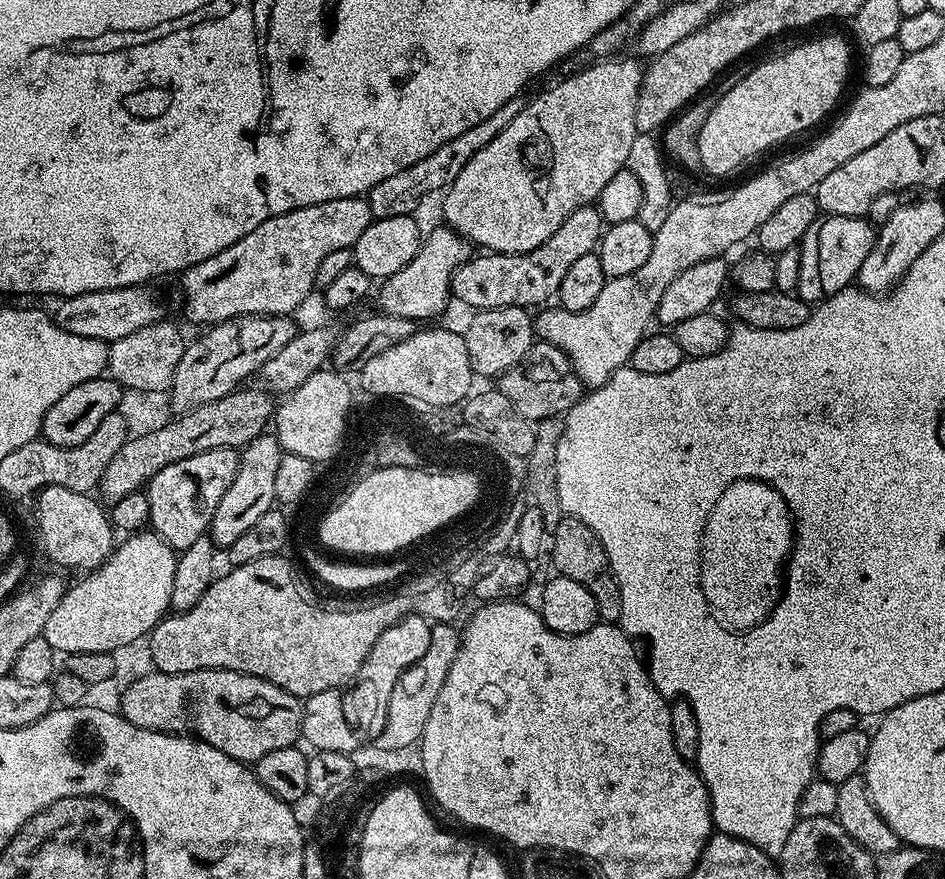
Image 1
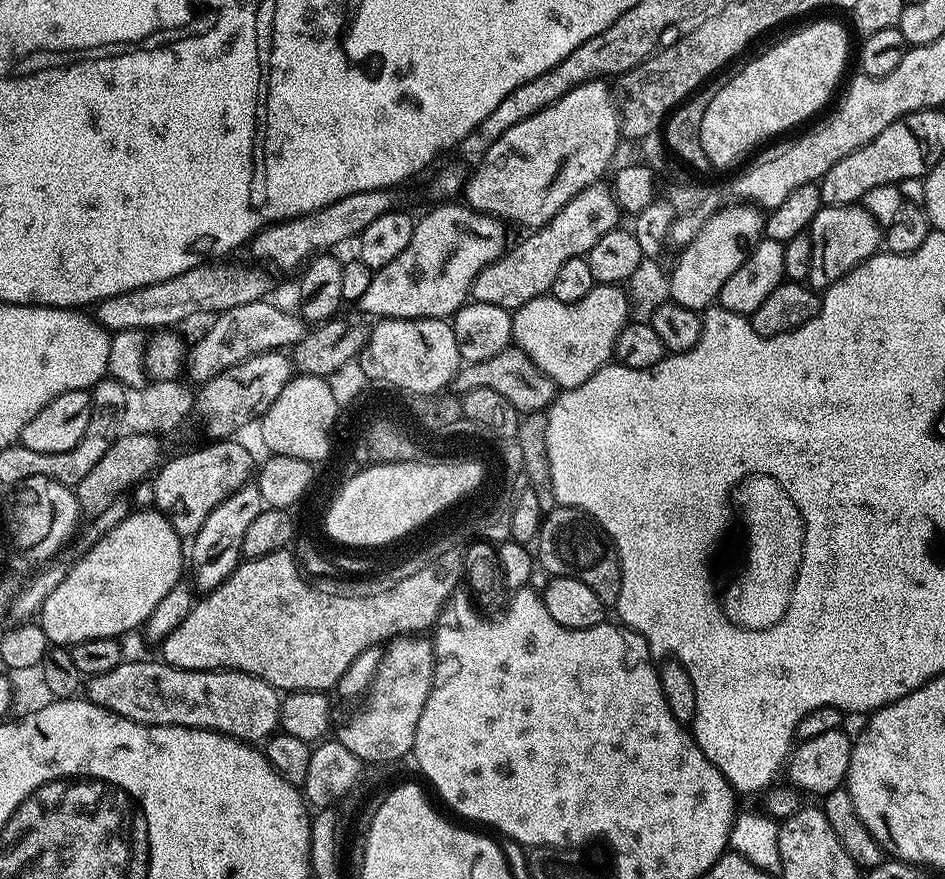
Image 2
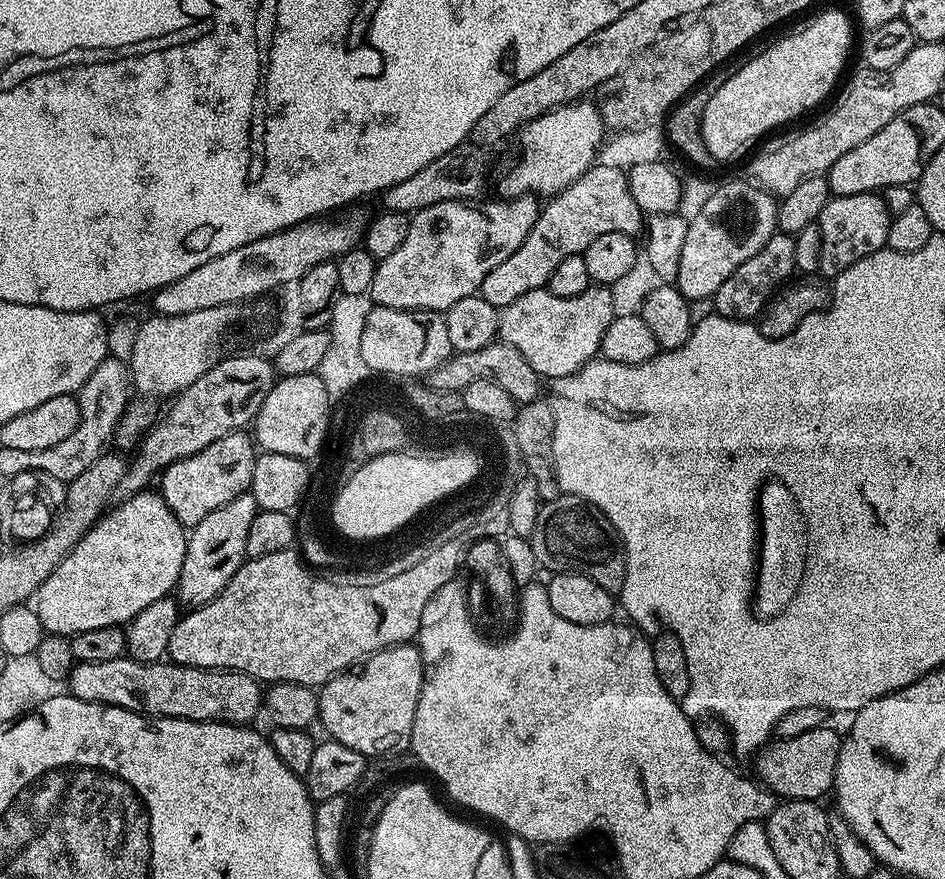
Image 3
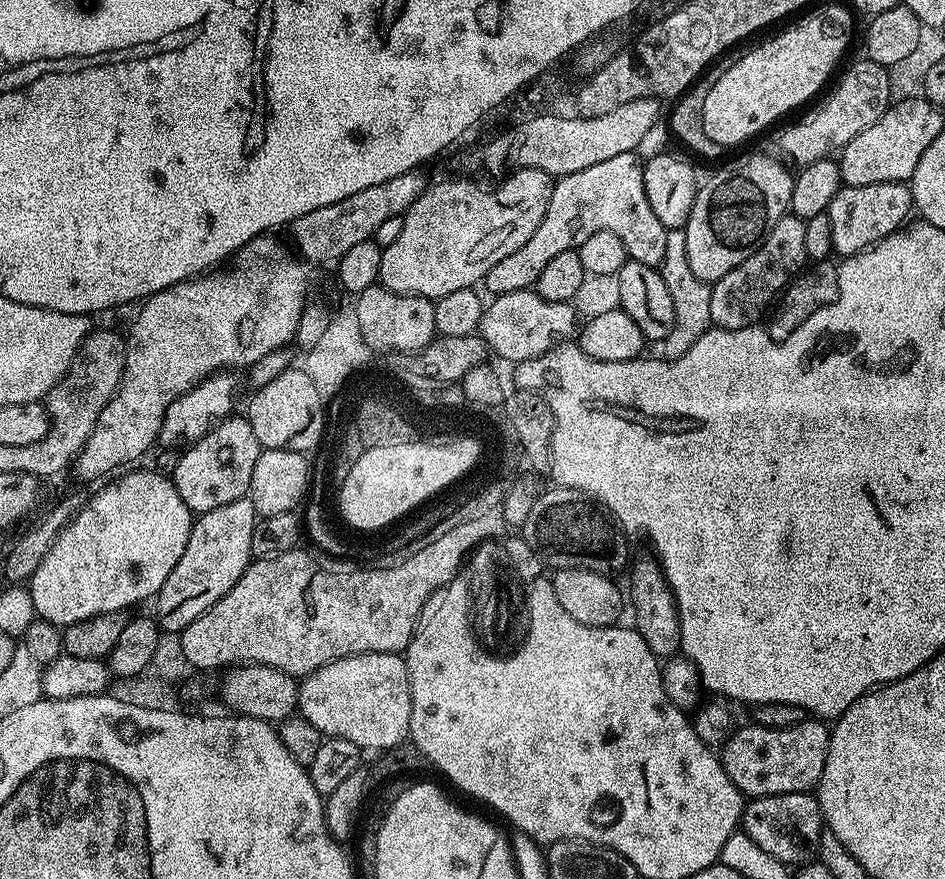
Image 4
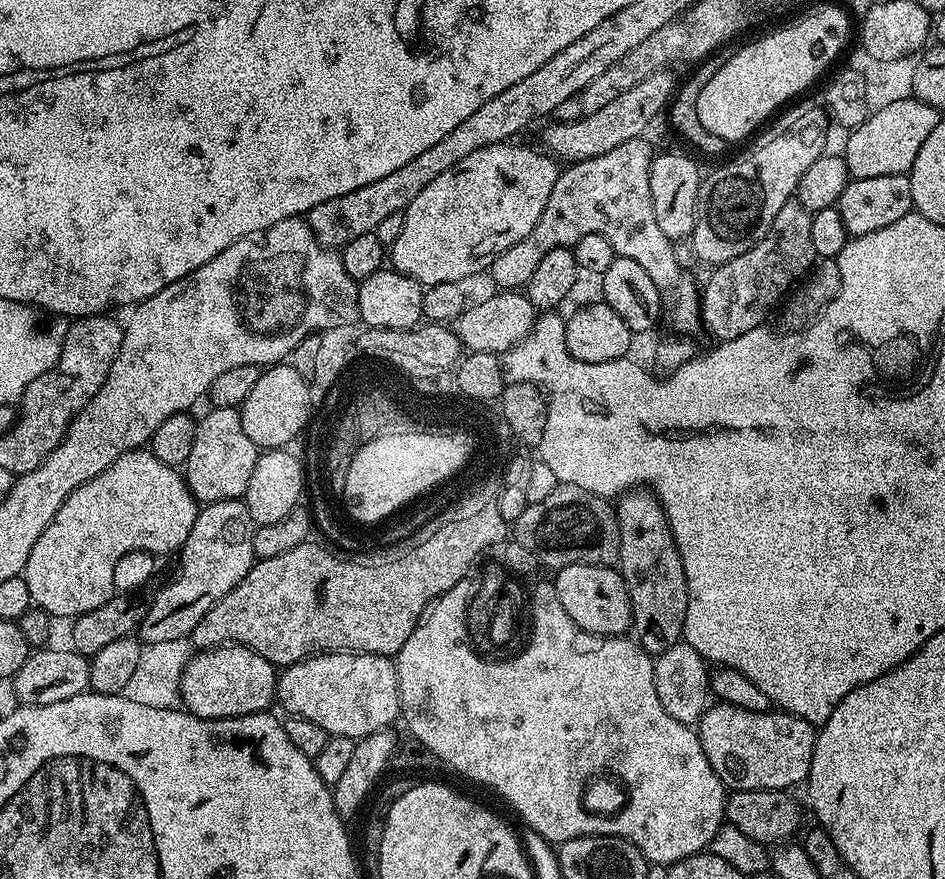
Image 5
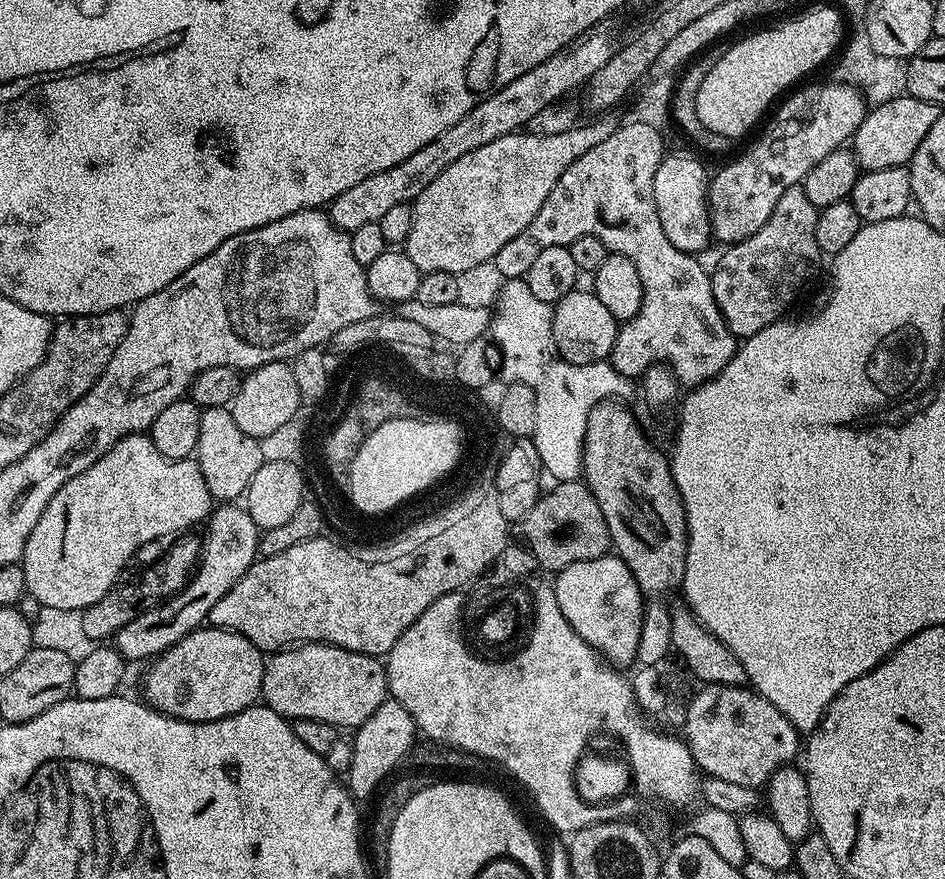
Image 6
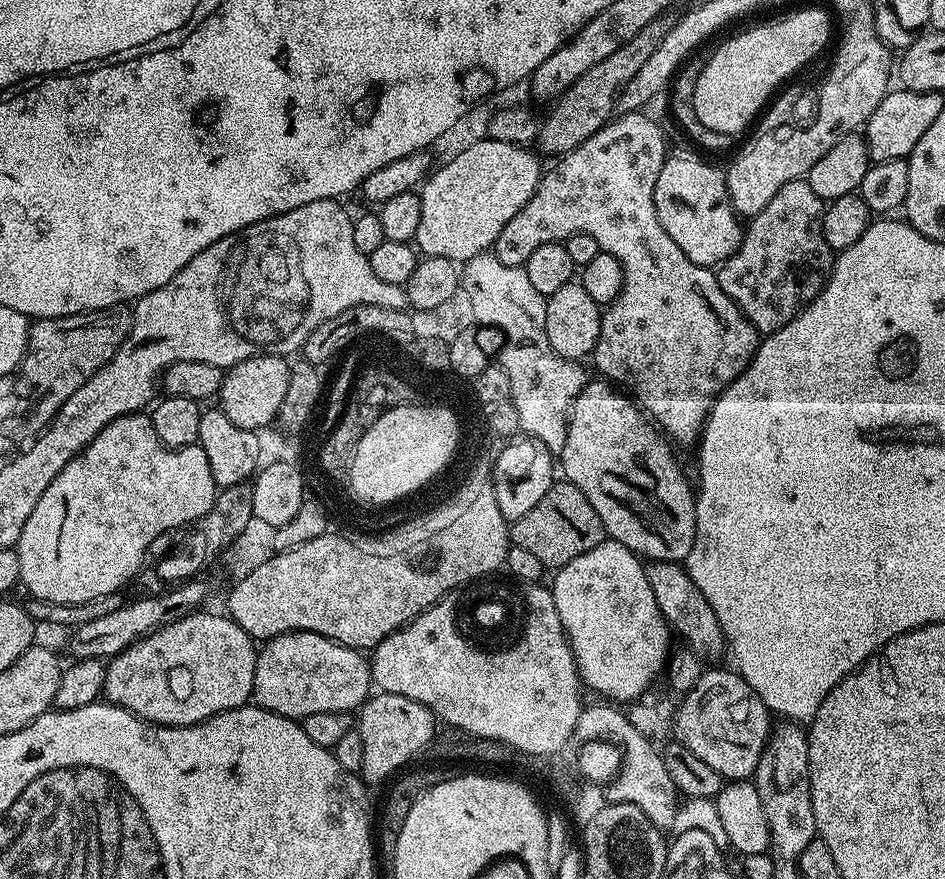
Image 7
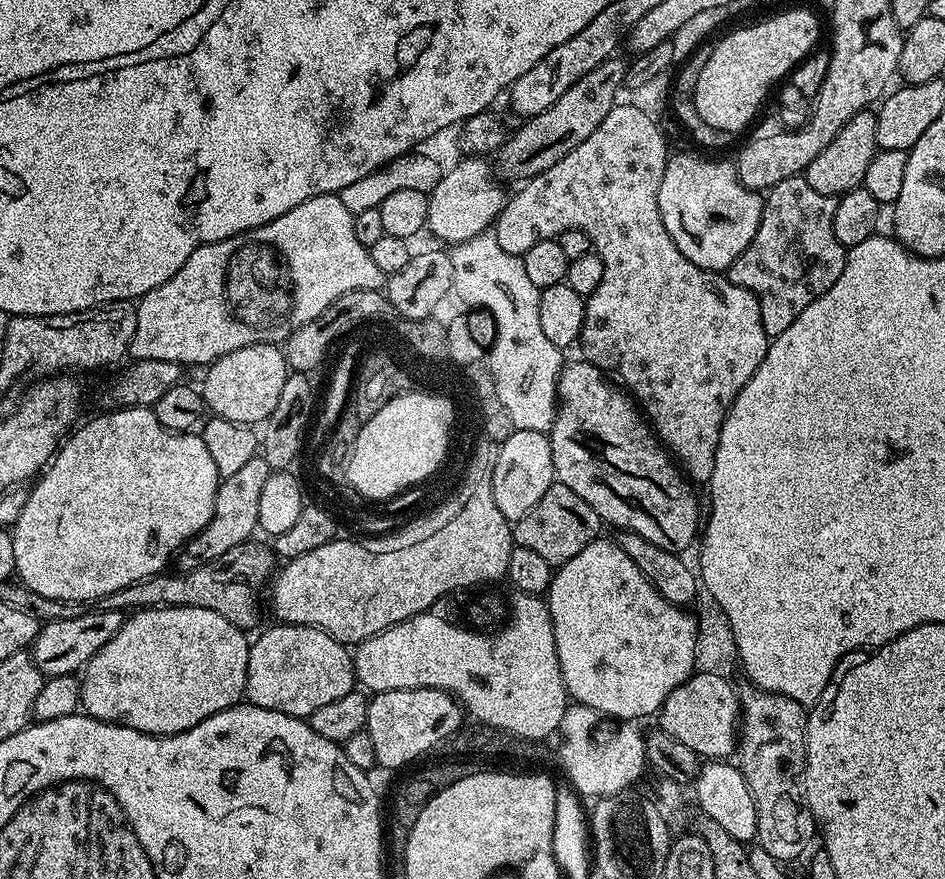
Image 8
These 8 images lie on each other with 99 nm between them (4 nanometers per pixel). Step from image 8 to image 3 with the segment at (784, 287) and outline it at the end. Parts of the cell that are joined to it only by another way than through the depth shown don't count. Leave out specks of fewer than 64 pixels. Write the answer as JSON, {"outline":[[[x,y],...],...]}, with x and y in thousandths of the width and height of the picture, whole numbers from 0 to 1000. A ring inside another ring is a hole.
{"outline":[[[820,263],[811,280],[802,284],[802,289],[789,294],[764,325],[760,325],[756,338],[757,358],[767,359],[774,364],[790,364],[803,361],[826,327],[835,322],[834,313],[842,309],[842,299],[840,298],[840,272],[835,265]],[[758,345],[758,348],[757,348]],[[797,359],[797,361],[796,361]]]}

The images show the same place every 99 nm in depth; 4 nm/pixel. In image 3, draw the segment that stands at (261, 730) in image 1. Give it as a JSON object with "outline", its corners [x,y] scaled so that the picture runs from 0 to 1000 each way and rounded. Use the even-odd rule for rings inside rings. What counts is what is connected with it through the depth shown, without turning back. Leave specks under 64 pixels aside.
{"outline":[[[126,749],[81,754],[71,771],[70,783],[84,796],[132,805],[149,815],[232,819],[234,824],[262,826],[277,810],[277,778],[269,770],[226,760],[198,760],[181,753],[147,755],[139,749]]]}

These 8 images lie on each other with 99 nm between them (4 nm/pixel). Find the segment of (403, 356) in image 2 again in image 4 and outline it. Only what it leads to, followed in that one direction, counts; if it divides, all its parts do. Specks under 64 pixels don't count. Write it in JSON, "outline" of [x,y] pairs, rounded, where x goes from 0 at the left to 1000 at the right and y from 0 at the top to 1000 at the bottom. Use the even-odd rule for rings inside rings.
{"outline":[[[401,321],[383,330],[376,341],[375,354],[379,362],[380,374],[383,383],[395,398],[401,398],[403,402],[442,402],[463,381],[459,371],[461,348],[456,341],[446,337],[417,334]]]}

